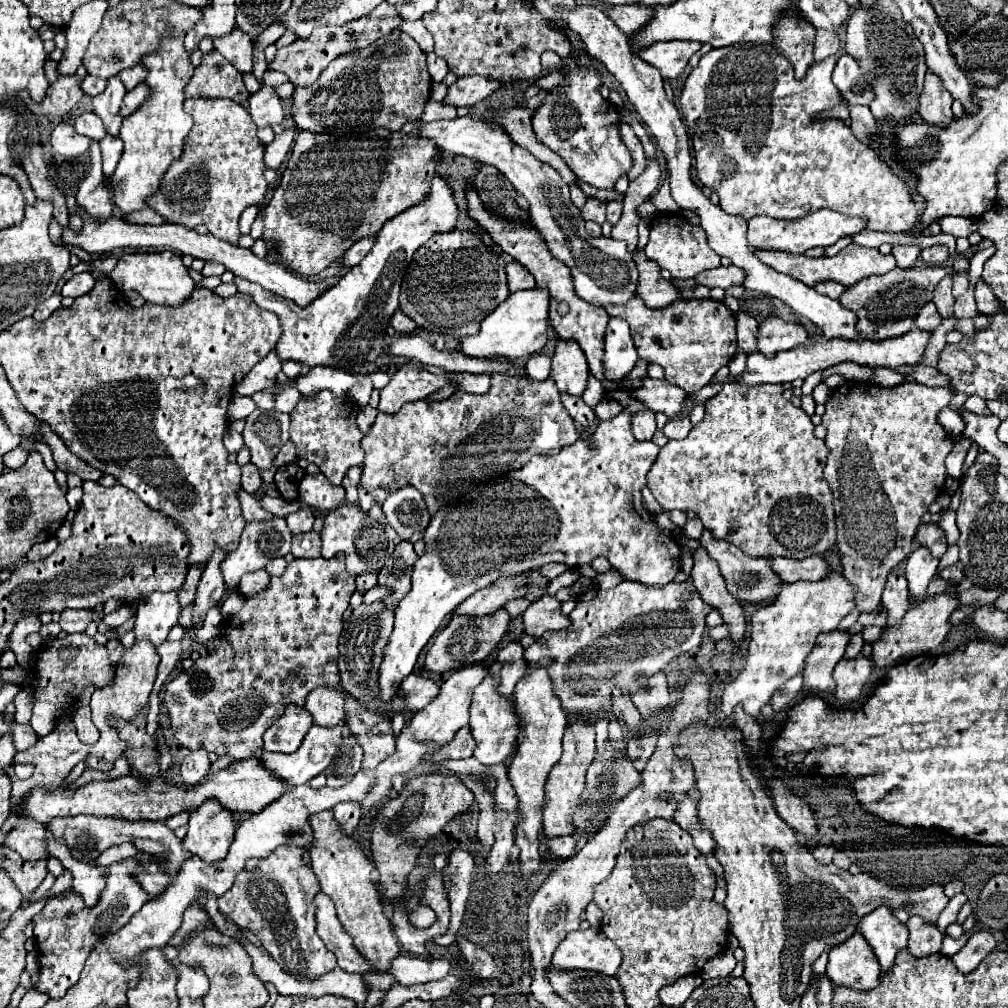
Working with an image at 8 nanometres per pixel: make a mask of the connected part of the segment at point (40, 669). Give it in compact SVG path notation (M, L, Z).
M74 634L66 638L46 640L38 650L38 658L34 664L34 678L38 678L38 684L34 690L34 710L30 722L36 734L50 734L56 728L56 718L60 718L64 710L72 710L74 702L86 688L108 686L108 682L112 682L112 674L114 666L108 658L108 650L94 638L88 638L86 634Z

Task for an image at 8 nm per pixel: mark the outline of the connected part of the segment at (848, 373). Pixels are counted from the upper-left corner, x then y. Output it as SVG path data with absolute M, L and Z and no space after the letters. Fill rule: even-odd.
M844 362L844 364L836 364L836 366L830 366L823 370L822 380L833 374L842 374L842 376L848 378L848 380L862 380L862 382L868 382L868 380L870 380L870 374L872 374L872 368L860 366L860 364L854 364L854 362Z

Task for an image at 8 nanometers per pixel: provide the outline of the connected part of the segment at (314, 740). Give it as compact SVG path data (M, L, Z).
M340 722L340 726L312 726L310 732L306 734L302 746L292 752L292 754L278 754L278 752L262 752L262 762L266 764L266 768L286 780L290 786L298 786L298 784L308 784L316 774L322 774L330 762L336 758L340 746L342 746L342 732L348 728L346 722Z

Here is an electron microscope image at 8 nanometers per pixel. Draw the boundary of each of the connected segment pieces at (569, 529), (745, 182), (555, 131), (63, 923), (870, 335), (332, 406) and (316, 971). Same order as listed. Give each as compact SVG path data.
M628 410L620 412L616 418L612 420L604 420L598 424L598 428L594 430L592 438L588 440L582 440L578 438L574 444L570 446L564 446L564 450L560 450L560 454L556 456L532 456L530 462L526 466L522 466L520 470L514 470L510 472L504 482L500 482L498 486L502 486L502 492L496 492L496 480L492 480L492 484L486 484L484 490L476 488L476 492L472 492L472 496L468 496L464 502L460 504L450 504L446 508L442 508L436 518L432 518L430 526L426 528L424 532L424 542L426 542L426 552L424 556L420 556L414 564L414 574L412 574L412 590L400 600L398 608L396 608L396 618L394 618L394 632L390 634L390 640L384 648L384 658L382 658L382 664L380 664L380 674L378 674L378 692L376 692L376 702L380 704L388 704L392 700L392 696L396 694L398 686L402 684L402 680L412 672L414 664L416 664L416 658L420 654L420 650L428 644L428 640L434 636L434 632L440 628L440 624L446 620L448 614L452 614L456 610L456 606L460 602L464 602L466 598L470 598L476 590L482 590L484 586L490 586L492 582L496 582L498 578L508 578L508 576L516 576L516 574L522 574L526 570L536 570L544 564L550 564L550 562L560 562L560 564L566 564L570 568L578 568L582 564L588 564L592 562L596 556L604 556L608 558L608 562L626 578L626 580L634 580L634 582L642 582L642 584L656 584L656 586L664 586L668 582L674 580L674 576L680 572L680 546L676 542L676 538L672 534L666 534L660 530L660 526L656 524L656 516L648 512L646 504L644 504L644 498L642 498L642 488L646 486L646 474L648 470L652 468L652 464L656 462L656 456L658 456L658 446L654 442L640 442L634 438L632 434L632 428L630 428L630 418L632 414Z
M732 44L728 48L716 48L716 50L710 50L708 54L704 54L700 58L700 64L688 76L688 80L684 84L684 90L682 90L682 96L680 96L680 108L682 108L682 114L684 114L686 126L690 130L688 138L692 140L692 150L694 150L694 158L696 158L698 180L702 182L702 186L714 190L720 196L720 208L724 212L734 214L734 216L742 216L744 220L750 220L756 214L778 218L778 220L796 220L796 218L804 218L808 214L814 214L814 212L818 212L822 208L830 208L830 210L836 210L836 212L846 214L846 216L864 218L866 220L866 230L878 230L878 232L912 232L918 226L920 216L918 216L916 204L914 204L914 200L910 196L908 184L904 180L900 180L892 172L892 168L888 164L884 164L872 152L872 148L868 148L866 144L858 142L858 138L852 134L852 130L842 120L838 120L838 118L818 120L816 118L824 110L842 104L840 90L832 82L834 64L836 64L836 56L830 56L830 58L826 58L822 62L814 62L808 68L808 74L802 80L798 80L794 76L792 64L784 56L776 54L776 50L770 44Z
M594 68L568 70L564 84L550 90L544 104L532 112L532 128L536 140L554 150L582 182L614 188L618 178L630 172L634 160L620 138L618 108L600 96L600 84Z
M124 858L120 862L114 862L106 866L108 874L106 878L106 888L100 894L100 902L96 906L84 906L84 900L80 894L58 894L50 896L40 910L34 922L34 938L36 938L36 950L38 950L38 962L40 962L40 980L36 990L48 994L50 998L62 998L74 982L80 980L80 974L84 970L84 964L92 952L92 948L102 942L108 934L120 930L122 926L128 924L128 918L144 906L148 900L144 888L140 888L136 880L136 868L138 860L136 858Z
M894 268L880 276L868 276L862 282L858 282L852 288L846 288L846 292L840 296L840 304L846 308L858 308L858 316L864 318L864 338L872 342L880 342L886 338L894 338L900 334L906 334L914 328L914 318L920 310L920 306L928 304L932 300L932 290L936 284L946 276L954 272L952 268Z
M322 390L316 398L302 398L290 414L290 440L296 444L298 456L316 464L332 484L340 484L348 468L360 466L364 460L364 450L360 446L364 434L356 426L356 412L358 406L348 396L338 398Z
M280 846L260 862L250 860L246 870L236 876L234 886L218 898L218 908L232 914L238 926L252 930L270 956L294 978L320 978L336 968L336 956L316 934L316 906L312 898L320 890L320 884L312 868L302 862L302 852L304 848Z

